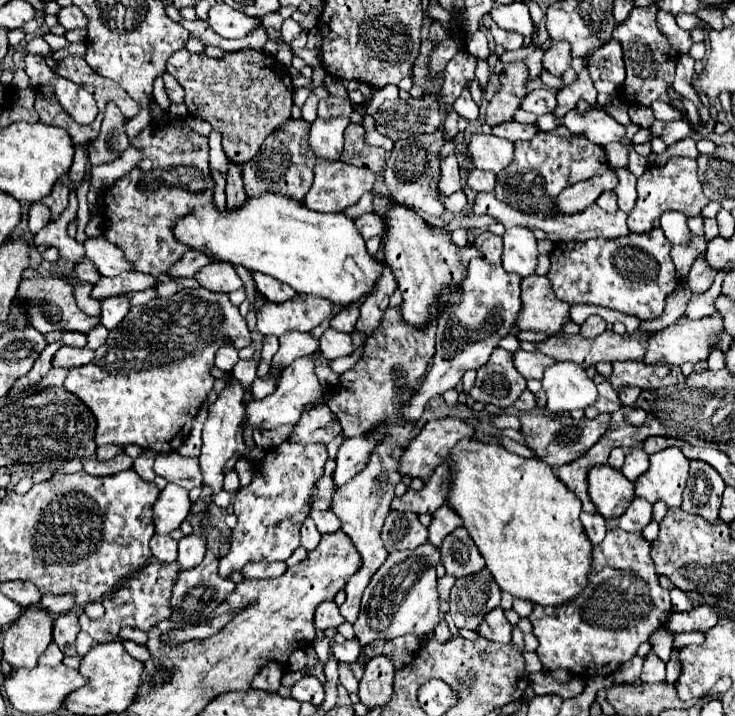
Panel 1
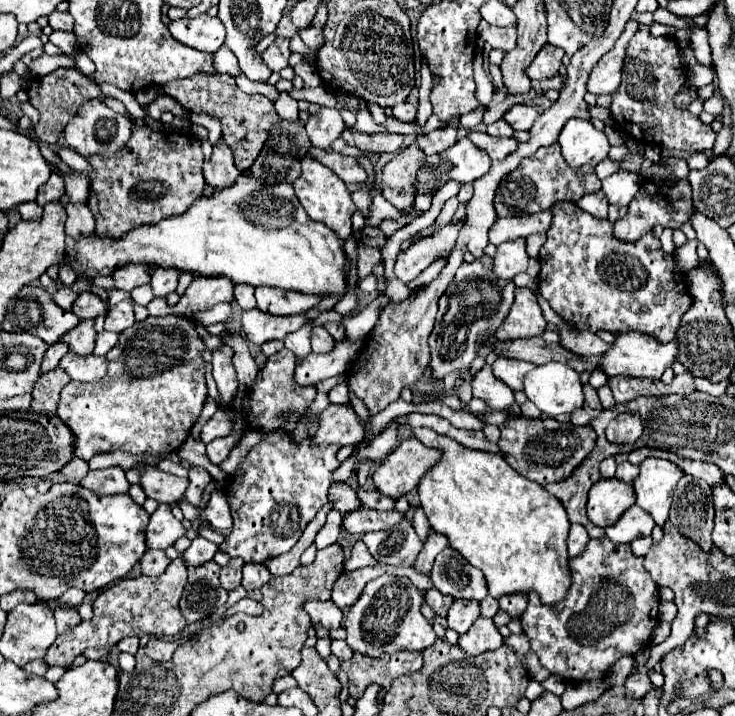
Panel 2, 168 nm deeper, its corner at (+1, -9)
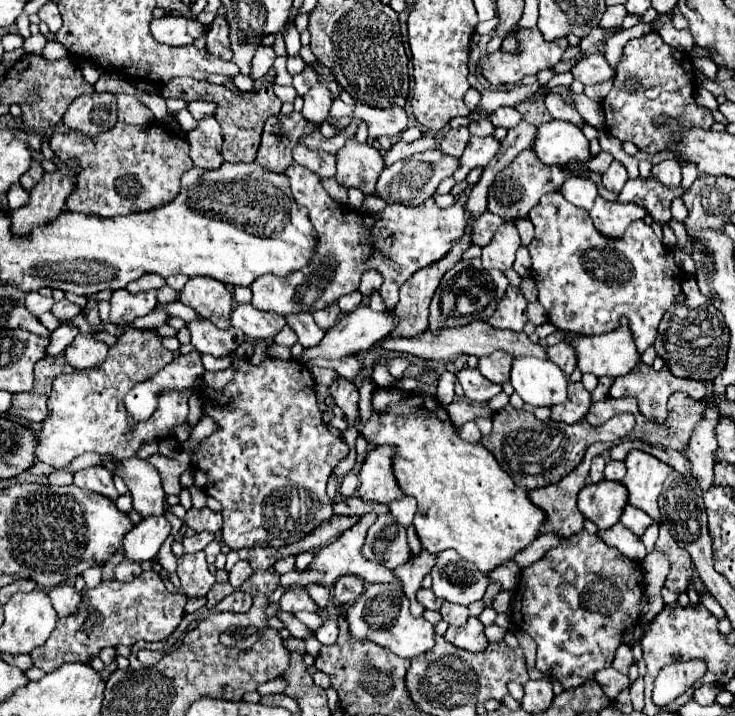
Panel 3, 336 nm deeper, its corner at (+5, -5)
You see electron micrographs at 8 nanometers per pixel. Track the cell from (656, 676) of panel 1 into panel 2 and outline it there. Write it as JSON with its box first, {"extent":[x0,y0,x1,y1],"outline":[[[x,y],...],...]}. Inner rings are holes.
{"extent":[624,673,652,699],"outline":[[[632,673],[632,675],[628,675],[624,687],[626,687],[626,697],[628,699],[642,699],[652,689],[646,673]]]}

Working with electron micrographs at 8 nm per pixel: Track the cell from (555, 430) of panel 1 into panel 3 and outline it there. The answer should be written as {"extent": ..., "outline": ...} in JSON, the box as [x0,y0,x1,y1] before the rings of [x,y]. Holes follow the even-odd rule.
{"extent":[482,405,634,491],"outline":[[[506,405],[504,409],[496,411],[492,417],[494,429],[492,435],[482,437],[482,445],[492,451],[500,467],[510,473],[510,477],[516,481],[516,485],[526,487],[528,491],[536,487],[544,487],[550,483],[558,483],[562,477],[566,477],[576,465],[580,465],[584,451],[590,443],[602,441],[602,443],[614,443],[624,437],[628,437],[634,429],[634,417],[632,413],[620,413],[612,419],[608,419],[600,427],[592,427],[586,423],[586,419],[568,425],[558,421],[540,421],[534,417],[534,413],[524,409],[514,409],[512,405]]]}

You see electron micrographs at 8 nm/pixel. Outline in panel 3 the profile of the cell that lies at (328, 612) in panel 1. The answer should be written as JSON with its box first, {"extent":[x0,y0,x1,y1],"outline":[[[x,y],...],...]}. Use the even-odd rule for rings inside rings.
{"extent":[280,585,322,613],"outline":[[[292,585],[290,591],[286,591],[280,599],[280,607],[282,611],[288,611],[288,613],[298,613],[298,611],[312,611],[312,613],[322,613],[322,607],[318,607],[306,589],[302,589],[300,585]]]}

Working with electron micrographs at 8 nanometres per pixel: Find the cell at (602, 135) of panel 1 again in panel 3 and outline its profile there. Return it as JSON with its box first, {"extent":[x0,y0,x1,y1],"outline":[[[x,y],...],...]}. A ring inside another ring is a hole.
{"extent":[532,121,590,165],"outline":[[[548,121],[538,127],[532,145],[536,155],[546,165],[568,165],[570,161],[590,161],[590,141],[582,129],[570,121]]]}

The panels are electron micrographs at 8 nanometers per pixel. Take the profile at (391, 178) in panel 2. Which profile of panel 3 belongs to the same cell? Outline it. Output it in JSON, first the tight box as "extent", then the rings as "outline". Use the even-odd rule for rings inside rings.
{"extent":[336,141,384,194],"outline":[[[348,141],[344,149],[336,153],[338,173],[336,181],[342,187],[360,188],[365,194],[375,194],[375,186],[380,173],[384,171],[384,157],[368,143]]]}

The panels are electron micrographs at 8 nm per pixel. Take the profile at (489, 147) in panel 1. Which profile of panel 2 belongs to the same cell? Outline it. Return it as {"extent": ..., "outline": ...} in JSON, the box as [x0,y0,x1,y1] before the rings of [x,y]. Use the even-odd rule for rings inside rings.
{"extent":[414,139,490,195],"outline":[[[460,139],[456,145],[440,155],[430,155],[424,165],[416,171],[414,193],[436,195],[436,191],[450,179],[460,183],[474,183],[490,169],[490,157],[476,149],[470,139]]]}

